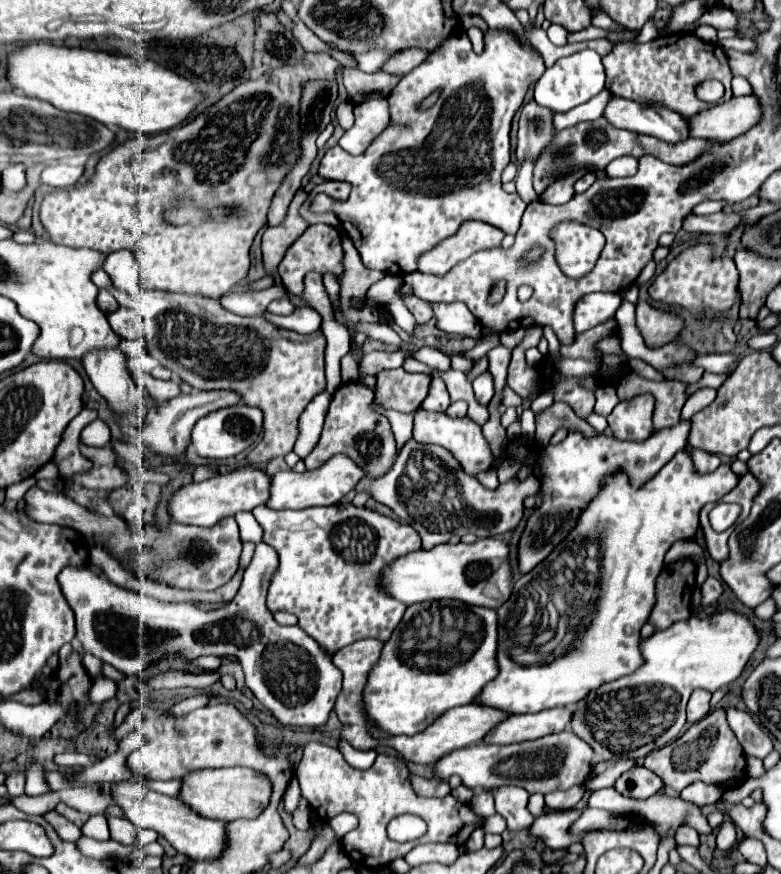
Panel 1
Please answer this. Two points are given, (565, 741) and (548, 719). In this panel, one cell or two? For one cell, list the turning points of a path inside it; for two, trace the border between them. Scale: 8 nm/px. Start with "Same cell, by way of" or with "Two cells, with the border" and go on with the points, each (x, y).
Two cells, with the border (484, 741), (500, 745), (516, 744), (517, 742), (527, 740), (537, 740), (537, 738), (542, 738), (549, 734), (564, 732), (569, 728)

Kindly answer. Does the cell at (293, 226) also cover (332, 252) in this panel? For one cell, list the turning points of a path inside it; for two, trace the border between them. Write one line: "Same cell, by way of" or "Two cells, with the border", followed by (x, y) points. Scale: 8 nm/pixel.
Two cells, with the border (275, 273), (287, 250), (310, 225)

